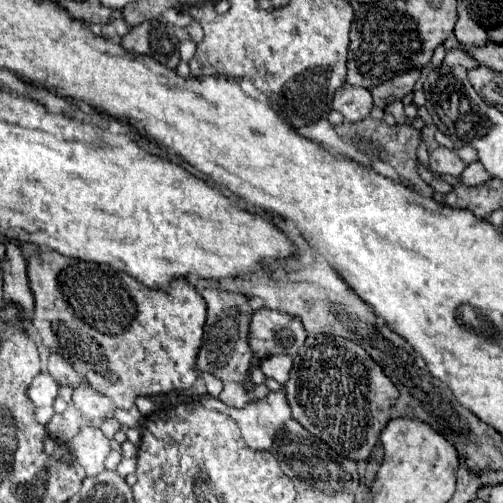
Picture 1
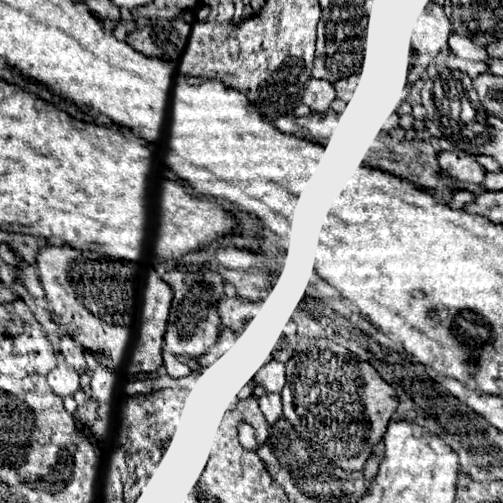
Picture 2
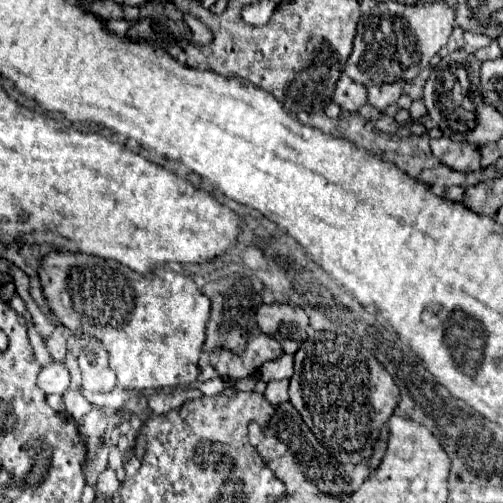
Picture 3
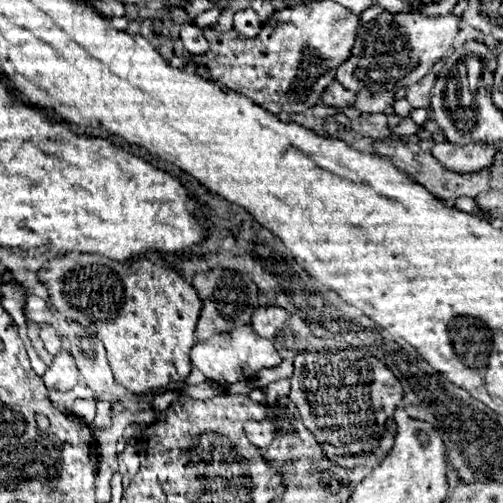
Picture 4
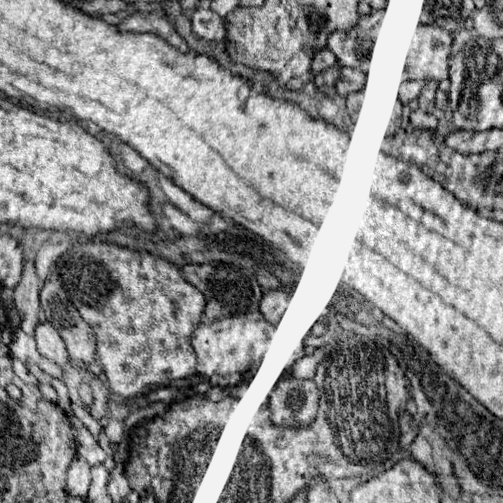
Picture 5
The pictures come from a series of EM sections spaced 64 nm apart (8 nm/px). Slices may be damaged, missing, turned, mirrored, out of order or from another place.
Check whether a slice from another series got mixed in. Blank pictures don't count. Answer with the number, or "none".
none

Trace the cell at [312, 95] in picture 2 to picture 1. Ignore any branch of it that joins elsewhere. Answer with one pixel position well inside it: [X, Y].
[354, 103]

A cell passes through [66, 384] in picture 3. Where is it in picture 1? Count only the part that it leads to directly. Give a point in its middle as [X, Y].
[44, 390]

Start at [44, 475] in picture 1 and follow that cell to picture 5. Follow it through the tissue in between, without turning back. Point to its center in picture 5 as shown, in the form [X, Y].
[15, 454]

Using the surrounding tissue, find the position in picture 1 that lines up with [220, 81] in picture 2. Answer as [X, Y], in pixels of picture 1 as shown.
[242, 76]

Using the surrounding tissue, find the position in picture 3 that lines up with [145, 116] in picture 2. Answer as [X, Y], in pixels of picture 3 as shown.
[136, 114]

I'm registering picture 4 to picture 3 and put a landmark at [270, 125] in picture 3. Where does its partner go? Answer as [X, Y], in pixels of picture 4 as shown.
[257, 128]

